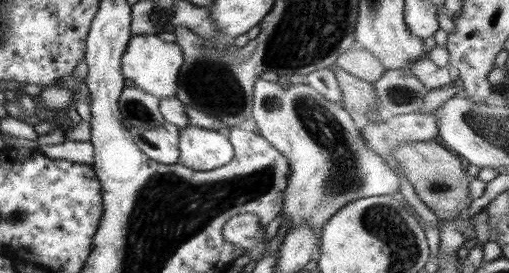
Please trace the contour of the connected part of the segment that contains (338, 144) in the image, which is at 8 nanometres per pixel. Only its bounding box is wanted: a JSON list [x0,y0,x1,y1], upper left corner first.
[251,79,401,246]

